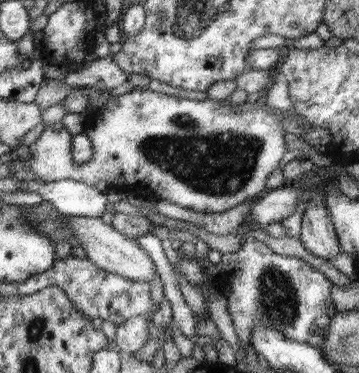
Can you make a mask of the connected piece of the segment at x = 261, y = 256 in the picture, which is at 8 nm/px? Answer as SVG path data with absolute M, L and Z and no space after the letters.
M254 238L244 240L240 245L240 250L223 254L221 262L222 272L229 275L231 287L228 291L227 308L242 345L251 344L250 338L253 336L253 327L256 324L266 324L271 328L276 328L285 336L302 343L318 346L325 340L328 325L337 314L332 302L332 283L322 273L318 273L316 268L310 267L305 260L296 256L275 253L273 248Z

